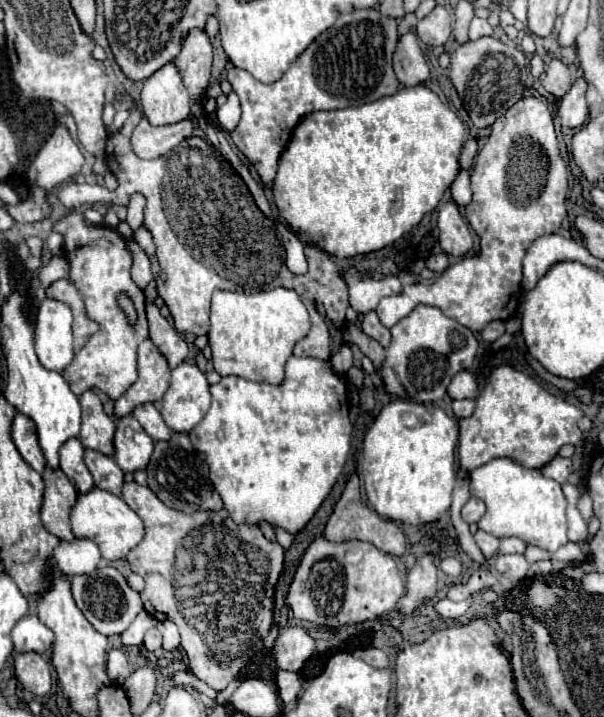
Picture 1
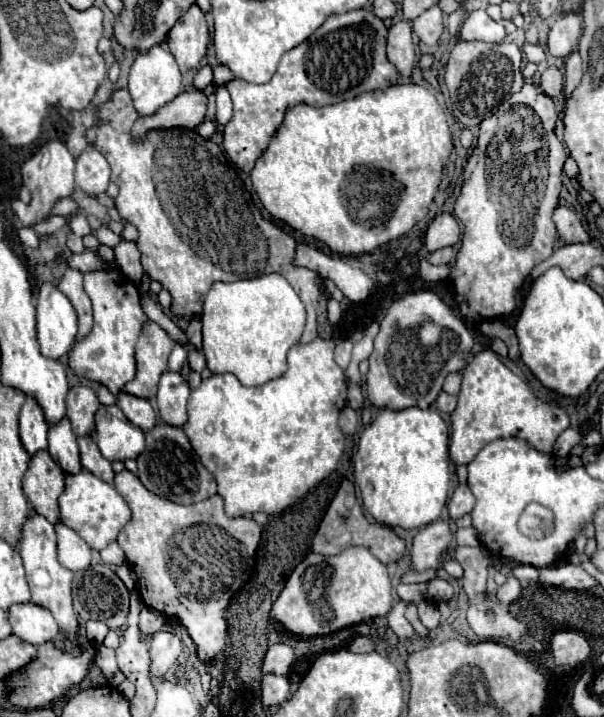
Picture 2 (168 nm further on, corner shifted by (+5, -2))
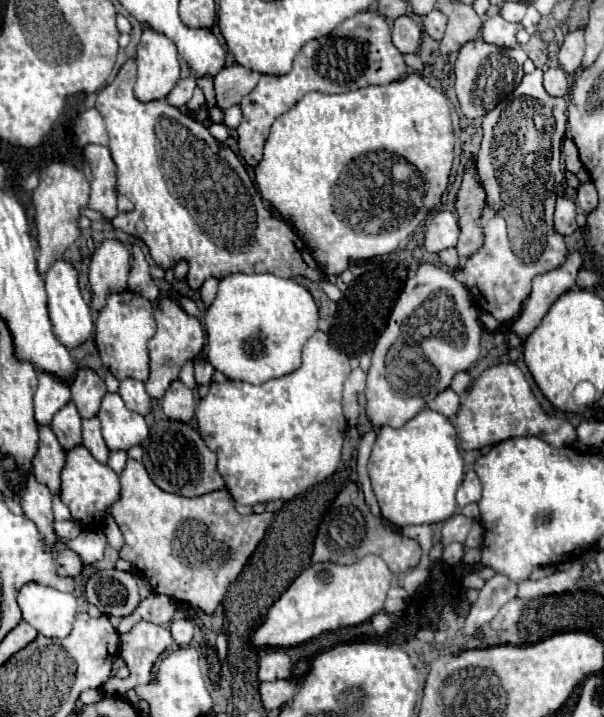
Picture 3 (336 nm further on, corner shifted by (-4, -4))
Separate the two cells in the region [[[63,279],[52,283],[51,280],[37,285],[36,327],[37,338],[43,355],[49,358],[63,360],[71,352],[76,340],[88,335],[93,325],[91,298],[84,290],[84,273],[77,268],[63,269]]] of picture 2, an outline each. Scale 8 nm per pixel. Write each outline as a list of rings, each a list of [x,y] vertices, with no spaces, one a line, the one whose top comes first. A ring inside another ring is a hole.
[[[66,267],[62,273],[64,272],[65,275],[63,275],[61,283],[59,277],[56,286],[68,297],[75,308],[78,316],[78,336],[76,336],[76,340],[80,340],[88,335],[92,329],[94,319],[91,298],[84,290],[84,273],[82,271],[77,268]]]
[[[51,280],[37,285],[36,327],[43,355],[63,360],[78,336],[78,316],[68,297]]]

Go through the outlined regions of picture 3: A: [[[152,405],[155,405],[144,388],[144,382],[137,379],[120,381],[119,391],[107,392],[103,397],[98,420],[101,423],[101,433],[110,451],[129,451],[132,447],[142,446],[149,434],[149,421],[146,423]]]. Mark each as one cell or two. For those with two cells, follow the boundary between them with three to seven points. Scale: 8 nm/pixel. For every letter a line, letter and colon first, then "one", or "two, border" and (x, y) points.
A: two, border (118, 392), (123, 403), (130, 410), (146, 417)

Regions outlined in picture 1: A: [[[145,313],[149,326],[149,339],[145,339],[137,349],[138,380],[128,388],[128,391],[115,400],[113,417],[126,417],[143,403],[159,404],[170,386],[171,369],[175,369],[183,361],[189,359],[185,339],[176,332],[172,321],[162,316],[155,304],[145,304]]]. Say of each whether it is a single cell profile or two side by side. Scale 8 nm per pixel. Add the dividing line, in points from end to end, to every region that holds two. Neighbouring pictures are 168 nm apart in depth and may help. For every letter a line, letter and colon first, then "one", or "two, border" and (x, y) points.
A: two, border (149, 337), (151, 343), (171, 368)

